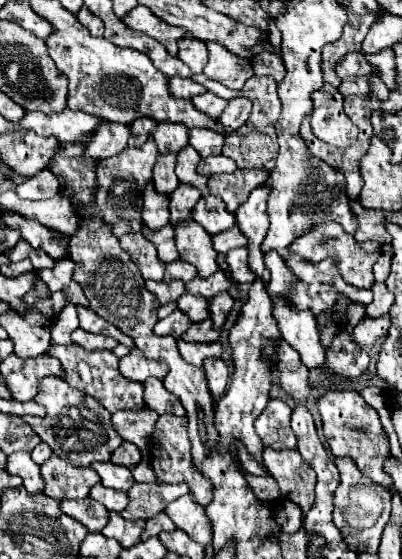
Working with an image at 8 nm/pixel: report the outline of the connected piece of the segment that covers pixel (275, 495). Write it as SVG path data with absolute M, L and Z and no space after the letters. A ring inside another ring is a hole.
M239 465L239 471L245 475L245 479L247 479L247 485L253 489L253 493L255 493L255 497L259 499L259 501L279 501L281 499L281 493L279 493L279 487L277 487L277 483L275 483L275 479L273 477L255 477L255 475L251 475L251 473L247 473L247 471L243 471L241 469L241 465Z

